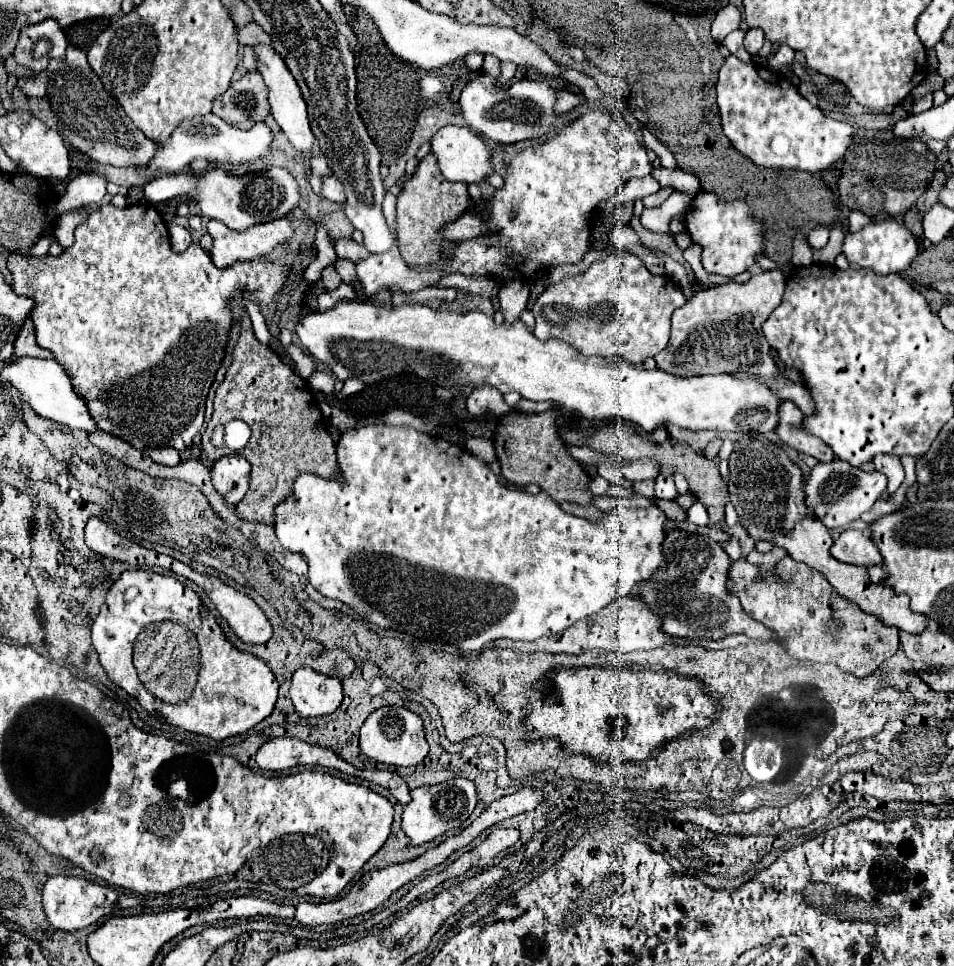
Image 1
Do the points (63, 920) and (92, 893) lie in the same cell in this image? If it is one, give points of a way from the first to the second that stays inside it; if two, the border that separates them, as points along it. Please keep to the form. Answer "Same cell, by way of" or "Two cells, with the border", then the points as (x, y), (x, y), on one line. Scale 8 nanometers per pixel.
Same cell, by way of (81, 906)

